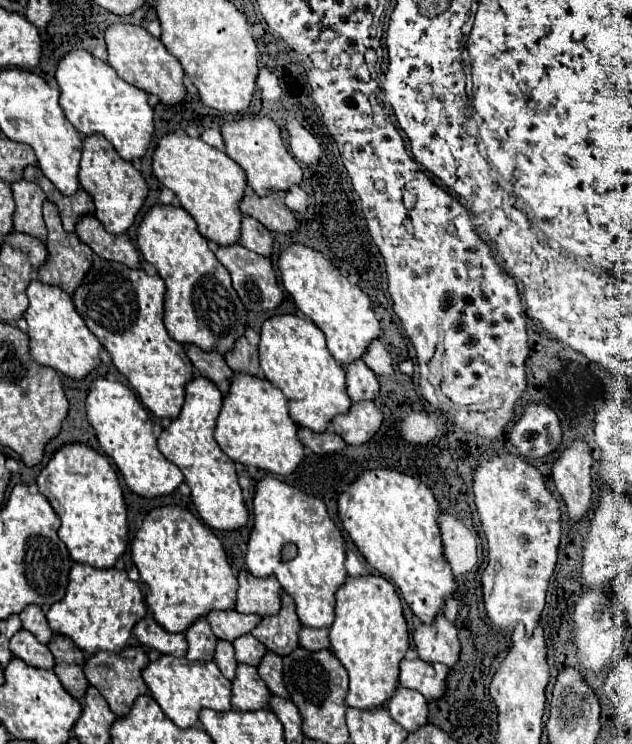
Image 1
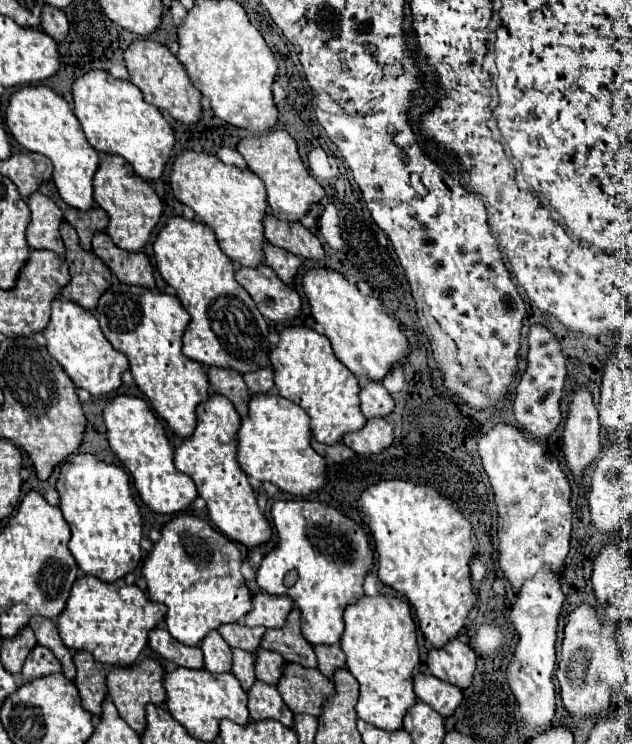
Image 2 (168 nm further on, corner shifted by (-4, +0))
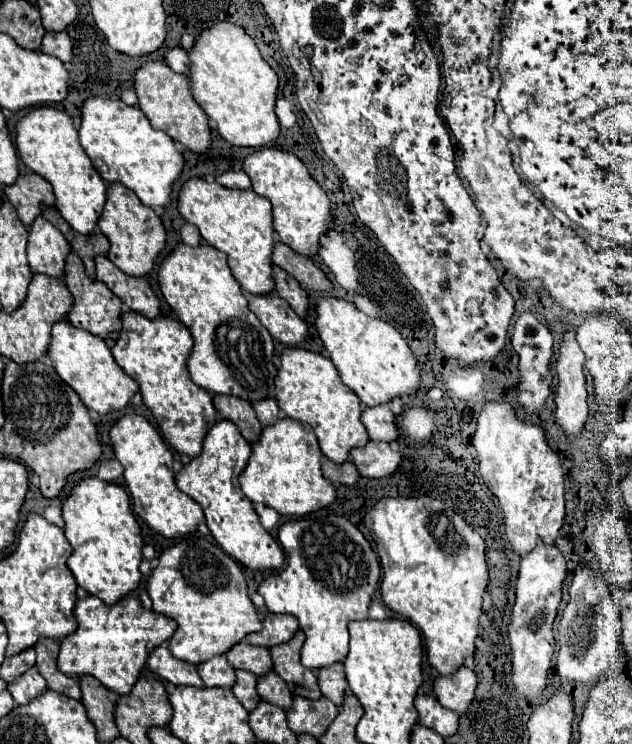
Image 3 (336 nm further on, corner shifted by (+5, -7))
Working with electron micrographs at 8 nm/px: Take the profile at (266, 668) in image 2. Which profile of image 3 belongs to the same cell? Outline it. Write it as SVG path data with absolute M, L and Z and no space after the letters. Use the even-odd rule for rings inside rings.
M269 671L267 675L259 677L259 685L257 685L257 691L261 695L263 701L271 703L271 705L279 705L281 709L287 711L289 705L293 705L293 695L291 691L287 689L285 681L275 673L275 671Z

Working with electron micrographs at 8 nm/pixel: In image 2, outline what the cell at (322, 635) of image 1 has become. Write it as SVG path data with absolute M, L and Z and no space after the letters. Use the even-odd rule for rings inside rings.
M312 646L314 654L318 658L318 670L330 678L336 668L342 668L346 664L346 656L340 650L340 646Z

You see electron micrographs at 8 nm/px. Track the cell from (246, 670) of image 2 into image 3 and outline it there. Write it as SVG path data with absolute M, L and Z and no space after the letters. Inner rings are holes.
M237 671L237 683L233 687L233 693L247 711L253 711L261 701L257 693L257 677L249 671Z

